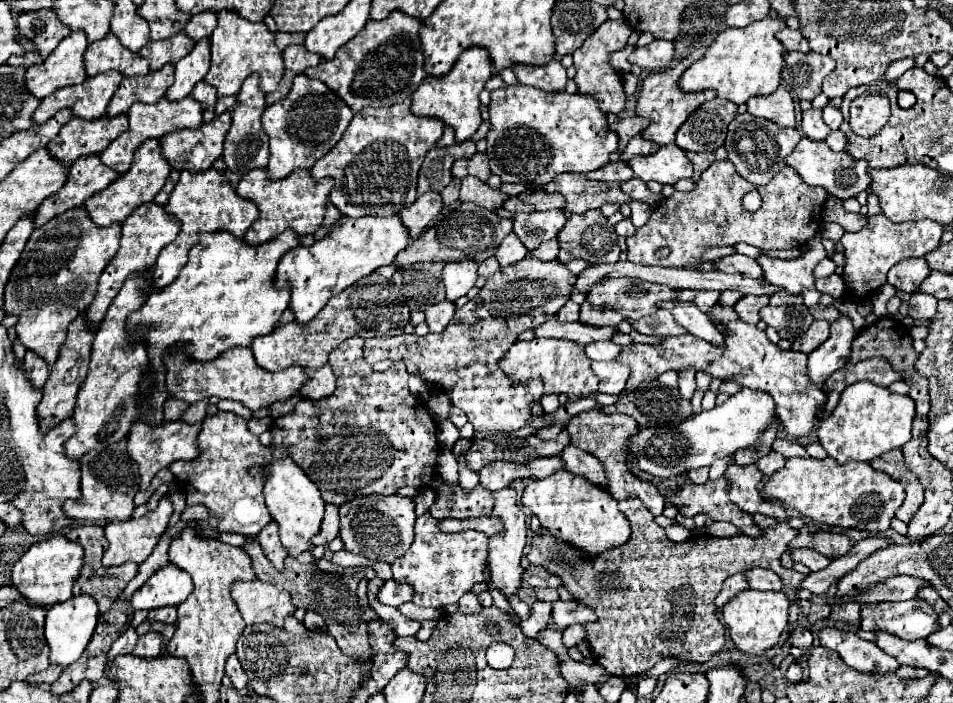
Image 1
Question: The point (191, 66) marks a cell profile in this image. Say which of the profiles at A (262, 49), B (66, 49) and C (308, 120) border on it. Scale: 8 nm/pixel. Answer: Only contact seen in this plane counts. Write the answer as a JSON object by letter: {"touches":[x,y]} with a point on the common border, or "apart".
{"A":{"touches":[210,58]},"B":"apart","C":"apart"}

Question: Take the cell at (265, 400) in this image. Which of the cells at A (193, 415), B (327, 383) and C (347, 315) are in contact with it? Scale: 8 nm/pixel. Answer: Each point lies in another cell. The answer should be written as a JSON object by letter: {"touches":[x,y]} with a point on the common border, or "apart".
{"A":{"touches":[199,400]},"B":{"touches":[306,382]},"C":{"touches":[271,370]}}

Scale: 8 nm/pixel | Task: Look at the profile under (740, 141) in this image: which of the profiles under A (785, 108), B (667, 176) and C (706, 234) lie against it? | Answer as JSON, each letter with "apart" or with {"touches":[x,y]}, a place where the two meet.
{"A":{"touches":[769,120]},"B":"apart","C":{"touches":[739,174]}}

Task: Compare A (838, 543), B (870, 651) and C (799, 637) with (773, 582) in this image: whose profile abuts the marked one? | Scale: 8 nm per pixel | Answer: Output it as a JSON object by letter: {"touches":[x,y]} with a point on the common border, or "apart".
{"A":"apart","B":"apart","C":"apart"}

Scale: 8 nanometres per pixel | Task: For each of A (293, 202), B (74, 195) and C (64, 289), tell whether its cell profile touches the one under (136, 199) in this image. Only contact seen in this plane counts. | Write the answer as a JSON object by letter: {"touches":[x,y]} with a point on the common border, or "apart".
{"A":"apart","B":{"touches":[99,191]},"C":{"touches":[95,223]}}

